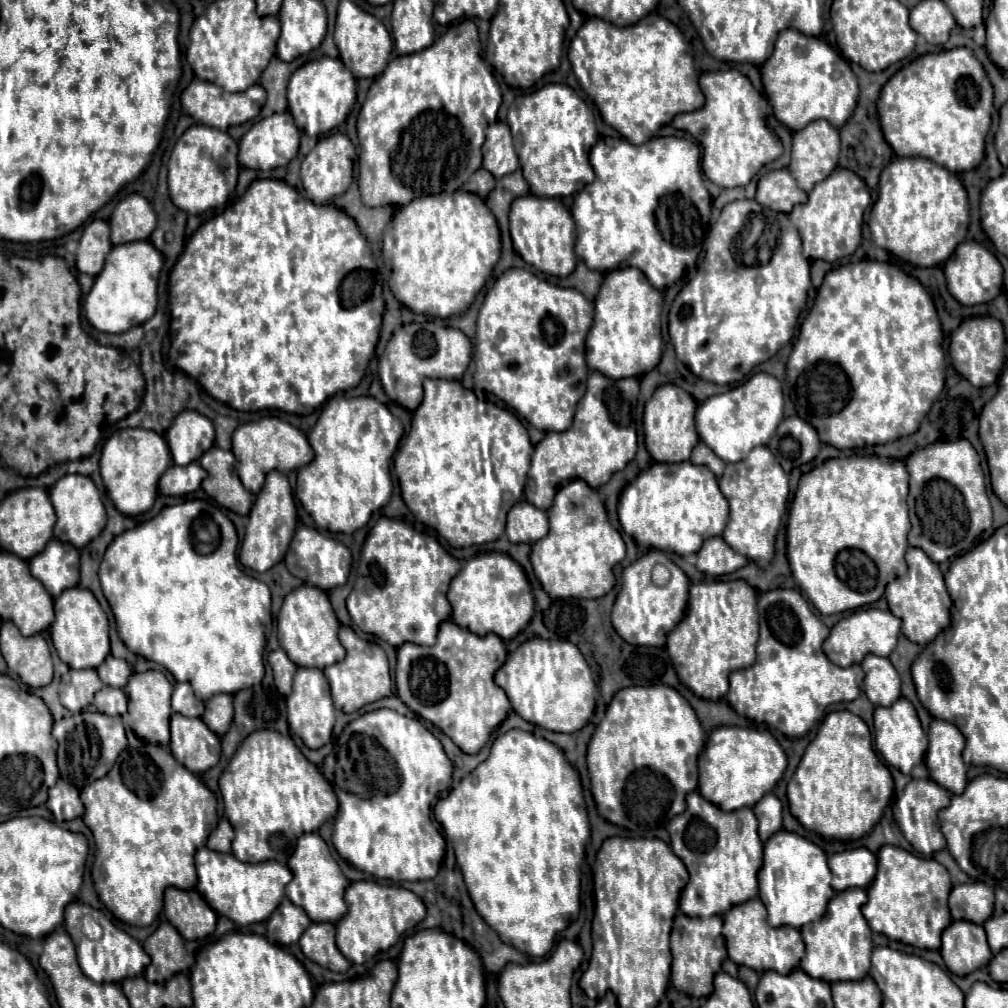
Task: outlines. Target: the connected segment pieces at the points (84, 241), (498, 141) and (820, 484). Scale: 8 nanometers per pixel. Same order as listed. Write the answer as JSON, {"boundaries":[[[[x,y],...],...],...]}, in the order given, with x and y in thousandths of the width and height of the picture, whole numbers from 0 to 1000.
{"boundaries":[[[[93,217],[91,221],[85,223],[81,237],[77,241],[75,249],[75,265],[79,271],[95,275],[101,265],[107,249],[111,247],[109,241],[109,225],[101,217]]],[[[494,120],[482,128],[482,142],[478,146],[478,154],[478,166],[484,168],[492,178],[514,168],[514,154],[510,150],[504,122]]],[[[837,453],[821,455],[817,461],[794,473],[782,511],[782,559],[790,580],[815,610],[867,598],[877,590],[879,580],[901,566],[897,549],[901,545],[901,467],[891,455],[875,453]]]]}

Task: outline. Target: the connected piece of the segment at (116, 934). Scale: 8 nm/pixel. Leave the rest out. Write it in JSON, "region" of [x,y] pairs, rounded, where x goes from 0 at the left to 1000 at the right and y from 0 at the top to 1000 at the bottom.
{"region":[[[73,894],[65,900],[63,920],[75,938],[77,955],[83,967],[93,975],[119,975],[121,971],[131,971],[131,967],[141,967],[149,955],[147,945],[141,941],[141,938],[135,932],[117,922],[101,904],[85,896]]]}

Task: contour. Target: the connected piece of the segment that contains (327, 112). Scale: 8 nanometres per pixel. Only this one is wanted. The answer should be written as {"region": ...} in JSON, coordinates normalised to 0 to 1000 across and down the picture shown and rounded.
{"region":[[[319,57],[315,61],[308,61],[292,70],[286,82],[286,108],[294,120],[294,126],[306,134],[321,134],[341,122],[351,100],[353,78],[345,70],[345,66],[337,63],[337,59]]]}

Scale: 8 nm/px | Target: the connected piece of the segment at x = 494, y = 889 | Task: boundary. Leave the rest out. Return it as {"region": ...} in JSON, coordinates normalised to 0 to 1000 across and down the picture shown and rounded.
{"region":[[[518,723],[494,729],[484,753],[462,769],[444,791],[433,797],[431,811],[450,840],[464,888],[476,910],[500,936],[522,947],[540,949],[548,941],[552,926],[560,924],[575,906],[573,860],[580,850],[581,834],[585,832],[575,771],[560,753],[560,747],[550,737]]]}

